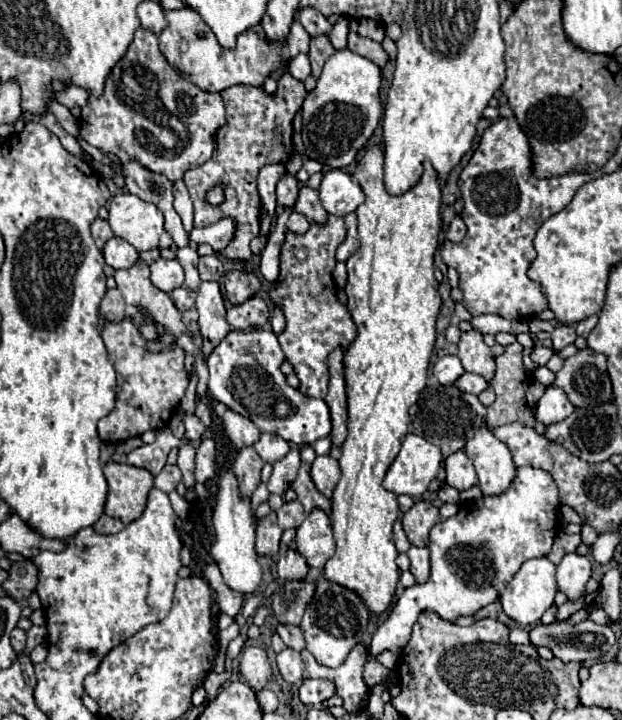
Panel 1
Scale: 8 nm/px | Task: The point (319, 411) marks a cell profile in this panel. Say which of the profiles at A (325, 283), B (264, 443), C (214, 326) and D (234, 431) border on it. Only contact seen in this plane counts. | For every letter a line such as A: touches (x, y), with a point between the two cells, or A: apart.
A: touches (309, 396)
B: touches (278, 435)
C: touches (217, 343)
D: touches (246, 416)

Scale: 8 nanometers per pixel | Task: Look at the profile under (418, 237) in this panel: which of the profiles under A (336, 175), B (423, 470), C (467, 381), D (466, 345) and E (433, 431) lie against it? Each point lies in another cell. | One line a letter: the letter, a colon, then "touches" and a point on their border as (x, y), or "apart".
A: touches (361, 190)
B: touches (389, 467)
C: apart
D: apart
E: touches (413, 404)

